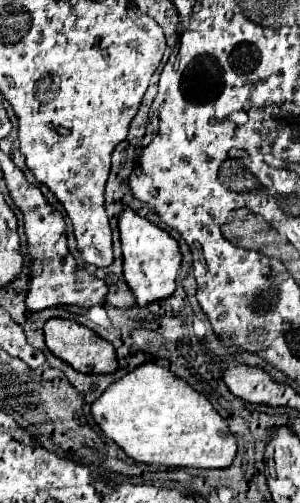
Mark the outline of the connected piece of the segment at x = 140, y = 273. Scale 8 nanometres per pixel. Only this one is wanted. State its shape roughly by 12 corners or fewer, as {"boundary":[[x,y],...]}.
{"boundary":[[130,206],[118,216],[136,302],[168,298],[178,242]]}

